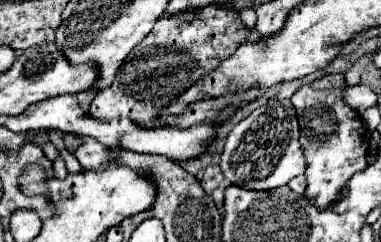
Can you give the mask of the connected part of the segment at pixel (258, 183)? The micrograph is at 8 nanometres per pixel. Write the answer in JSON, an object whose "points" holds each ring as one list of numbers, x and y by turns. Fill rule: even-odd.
{"points":[[279,99,273,105,261,105,239,121,225,141,219,167,229,183,255,191,271,191,303,175,305,157,299,145,299,121,291,101]]}

